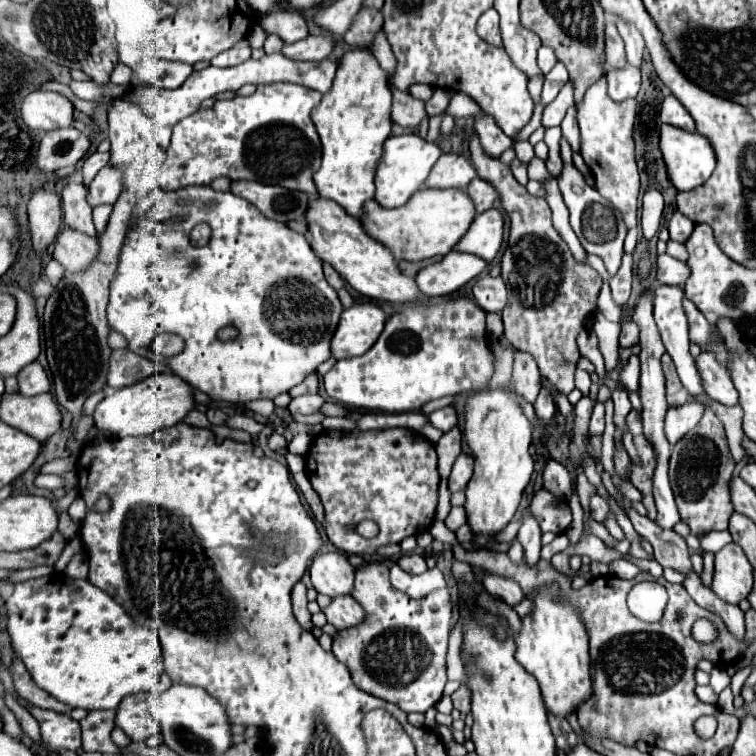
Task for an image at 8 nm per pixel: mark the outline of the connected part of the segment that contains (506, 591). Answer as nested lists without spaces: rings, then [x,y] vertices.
[[[487,573],[487,575],[483,577],[483,585],[485,585],[487,593],[491,593],[491,595],[493,595],[495,599],[499,599],[499,601],[505,601],[505,603],[511,605],[511,607],[519,605],[519,603],[525,599],[525,595],[523,595],[519,583],[515,583],[515,581],[511,581],[511,579],[505,579],[505,577]]]

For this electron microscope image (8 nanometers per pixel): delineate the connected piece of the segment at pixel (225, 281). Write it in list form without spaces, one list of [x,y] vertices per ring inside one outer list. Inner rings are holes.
[[[189,185],[189,189],[179,189],[179,191],[173,191],[173,193],[167,193],[167,195],[169,195],[169,201],[171,201],[171,207],[169,207],[171,217],[181,217],[181,221],[179,223],[165,223],[165,221],[155,221],[155,219],[145,219],[145,217],[135,219],[135,225],[131,227],[131,231],[127,233],[127,237],[123,241],[123,247],[121,247],[121,253],[119,253],[119,265],[117,265],[115,277],[111,281],[111,297],[109,297],[109,305],[107,305],[109,327],[119,331],[127,339],[127,345],[133,353],[149,357],[151,361],[159,361],[159,357],[151,351],[151,341],[153,341],[155,335],[159,335],[159,333],[181,335],[185,339],[185,349],[177,357],[163,357],[161,363],[167,365],[175,375],[189,381],[195,389],[207,393],[213,401],[247,403],[247,401],[255,401],[255,399],[275,399],[279,393],[287,393],[289,389],[299,385],[309,373],[315,373],[317,367],[331,357],[329,341],[331,341],[331,337],[333,337],[333,333],[339,325],[339,317],[341,317],[341,311],[343,311],[341,301],[337,297],[337,291],[325,281],[321,259],[315,257],[315,253],[309,247],[305,235],[299,235],[299,233],[291,231],[287,225],[281,225],[281,221],[269,221],[249,201],[245,201],[245,199],[233,195],[233,193],[217,193],[209,185],[205,185],[205,187],[203,185]],[[181,197],[191,199],[189,207],[181,207],[181,205],[175,203]],[[201,221],[207,221],[211,225],[213,233],[211,233],[211,239],[205,247],[193,247],[189,243],[189,233]],[[223,327],[235,327],[239,331],[237,339],[227,341],[227,343],[219,341],[217,333]]]

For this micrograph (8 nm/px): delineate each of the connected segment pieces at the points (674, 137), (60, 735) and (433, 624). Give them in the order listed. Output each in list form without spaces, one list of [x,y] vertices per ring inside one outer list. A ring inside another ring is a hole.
[[[661,125],[659,129],[659,149],[665,161],[665,169],[669,169],[669,181],[675,185],[677,191],[691,191],[697,185],[703,185],[715,167],[715,153],[713,147],[705,137],[699,133],[689,133],[677,129],[673,125]]]
[[[27,703],[27,709],[41,725],[43,743],[51,749],[51,753],[55,753],[59,749],[75,751],[81,747],[81,727],[69,715],[45,711],[45,709],[39,709],[29,703]]]
[[[363,563],[355,573],[355,591],[353,599],[359,601],[367,613],[365,621],[357,625],[355,629],[345,629],[333,639],[333,655],[347,665],[351,671],[353,683],[379,699],[385,699],[389,703],[395,703],[405,713],[417,711],[425,713],[429,707],[433,707],[441,695],[443,687],[447,683],[445,675],[445,653],[447,653],[447,641],[449,641],[449,629],[451,629],[451,595],[447,589],[435,591],[427,595],[425,599],[411,599],[405,593],[393,589],[389,581],[389,567],[383,563]]]

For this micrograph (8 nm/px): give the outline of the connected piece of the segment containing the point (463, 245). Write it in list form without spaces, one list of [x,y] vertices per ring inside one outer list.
[[[487,209],[485,213],[477,215],[473,219],[473,225],[469,225],[469,233],[461,237],[455,251],[471,253],[487,263],[491,263],[501,247],[503,241],[503,217],[497,209]]]

